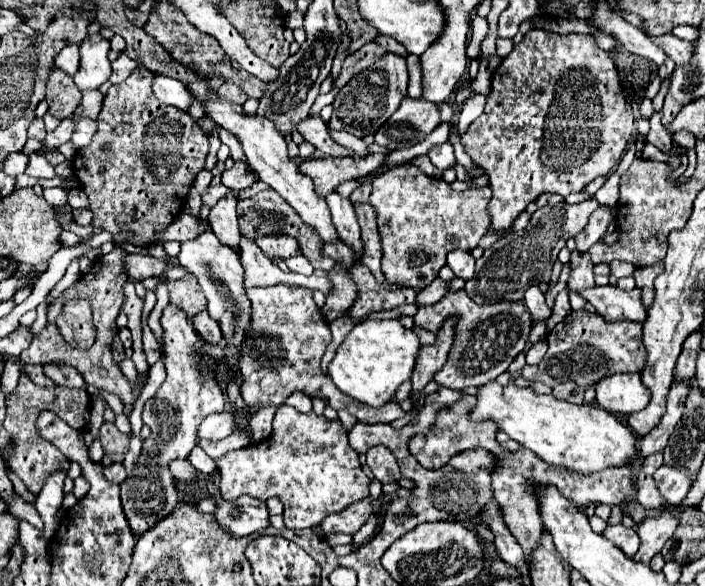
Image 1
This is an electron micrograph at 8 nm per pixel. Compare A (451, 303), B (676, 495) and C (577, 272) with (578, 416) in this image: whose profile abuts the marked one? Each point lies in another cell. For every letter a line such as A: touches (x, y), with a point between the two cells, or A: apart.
A: touches (487, 382)
B: apart
C: apart

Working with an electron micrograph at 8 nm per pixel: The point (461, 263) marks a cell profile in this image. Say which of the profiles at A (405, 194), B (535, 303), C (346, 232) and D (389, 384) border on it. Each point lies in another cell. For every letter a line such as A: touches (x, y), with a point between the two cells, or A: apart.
A: touches (454, 250)
B: apart
C: apart
D: apart

